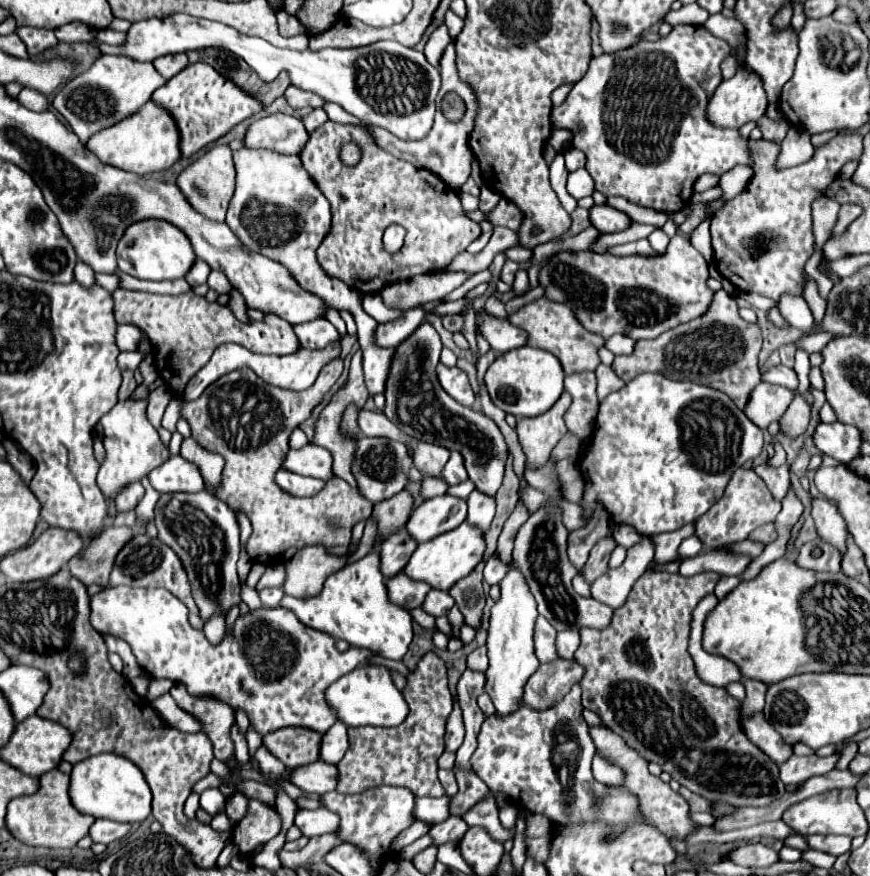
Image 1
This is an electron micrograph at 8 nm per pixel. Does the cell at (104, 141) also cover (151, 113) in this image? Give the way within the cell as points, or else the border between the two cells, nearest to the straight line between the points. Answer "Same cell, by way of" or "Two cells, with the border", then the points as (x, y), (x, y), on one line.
Same cell, by way of (131, 134)

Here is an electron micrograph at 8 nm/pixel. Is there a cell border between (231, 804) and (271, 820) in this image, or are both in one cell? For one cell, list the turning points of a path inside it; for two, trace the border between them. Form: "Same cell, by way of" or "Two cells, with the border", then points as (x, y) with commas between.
Two cells, with the border (234, 824), (241, 821), (241, 819), (243, 819), (247, 815), (249, 808), (249, 796)

